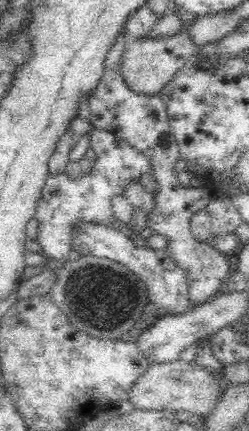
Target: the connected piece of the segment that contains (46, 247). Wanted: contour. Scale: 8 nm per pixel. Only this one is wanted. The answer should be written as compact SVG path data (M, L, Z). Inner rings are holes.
M93 129L90 147L96 153L91 171L88 174L82 172L79 177L73 178L66 171L50 174L43 186L41 199L37 202L34 215L38 223L36 241L51 259L65 260L73 250L70 242L73 230L83 222L105 224L119 230L117 219L111 211L113 198L124 195L129 182L140 183L144 175L154 175L150 158L111 132Z

